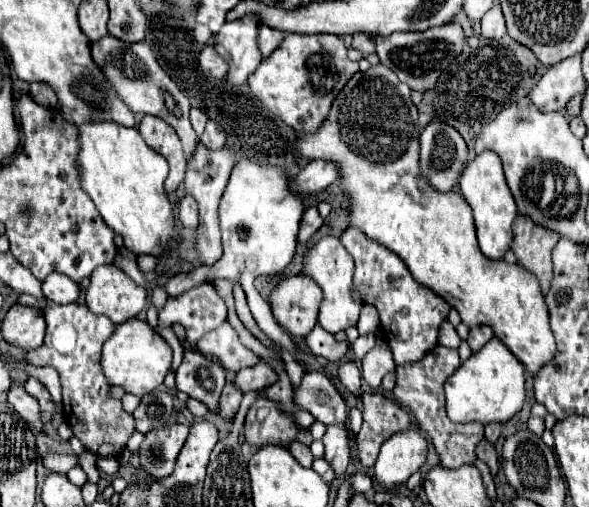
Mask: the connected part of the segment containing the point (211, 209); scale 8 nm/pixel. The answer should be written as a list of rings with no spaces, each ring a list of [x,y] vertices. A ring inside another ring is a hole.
[[[200,141],[196,143],[194,155],[188,157],[188,165],[186,165],[186,177],[184,177],[184,189],[186,193],[190,193],[190,197],[196,199],[198,207],[200,207],[200,227],[198,227],[198,261],[200,263],[214,263],[220,255],[222,255],[222,245],[220,245],[220,235],[218,235],[218,201],[224,193],[224,187],[228,183],[228,175],[232,171],[232,167],[236,165],[236,151],[228,145],[224,145],[222,149],[210,151],[206,145],[202,145]]]

